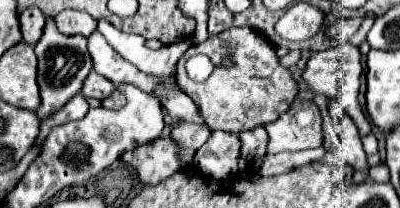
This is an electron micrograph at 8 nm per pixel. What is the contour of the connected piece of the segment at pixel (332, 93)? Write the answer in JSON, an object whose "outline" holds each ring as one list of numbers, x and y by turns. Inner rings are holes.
{"outline":[[343,42,343,44,337,44,333,48,329,48,327,52,315,52,309,60,307,60,307,66,301,74,301,78,305,80,305,84,317,92,317,94,323,94,327,98,335,98,343,104,343,108,347,110,347,114,353,118,357,130,361,136,367,136,371,132,371,122,365,118,363,110,359,108,357,104,357,94,359,94,359,78,361,78,361,52,357,46,349,44,349,42]]}

